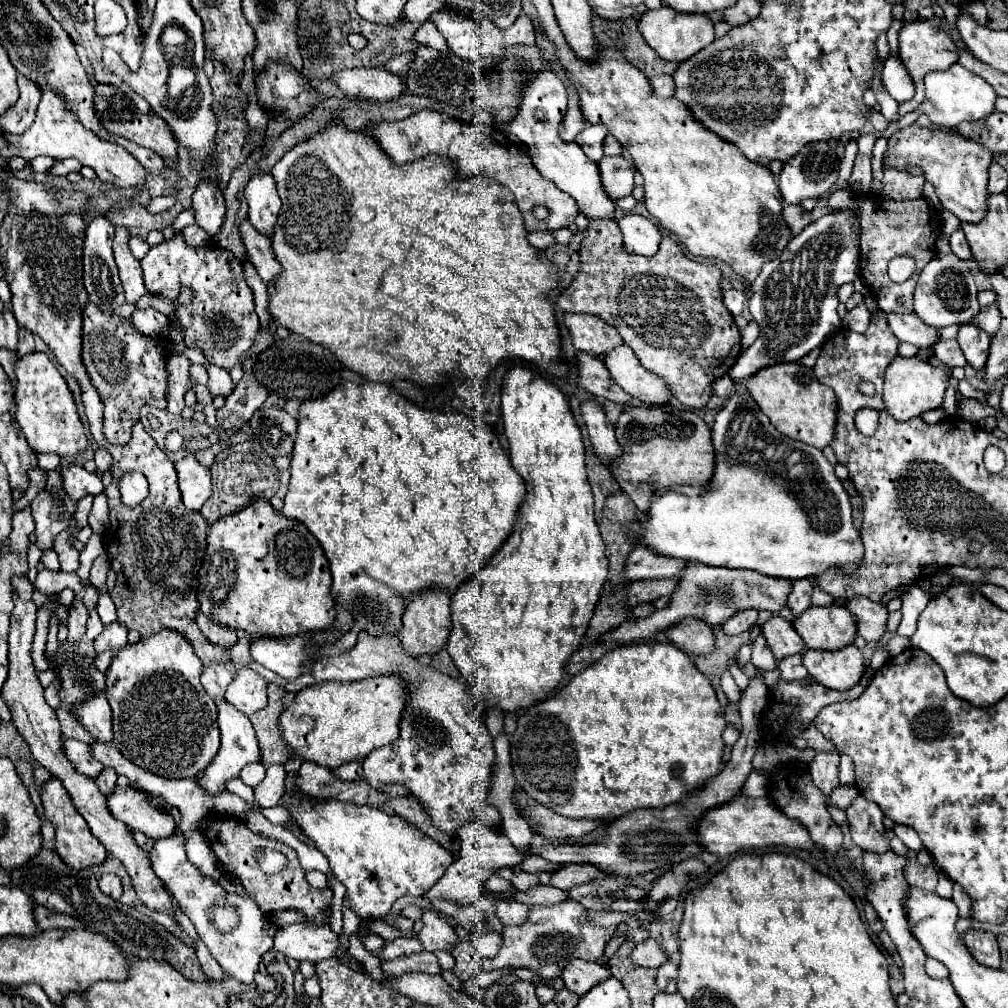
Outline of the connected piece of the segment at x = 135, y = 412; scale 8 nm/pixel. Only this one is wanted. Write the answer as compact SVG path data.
M87 302L83 308L83 364L89 372L105 404L103 432L111 444L127 444L133 424L139 420L139 410L145 404L165 408L167 392L167 338L147 338L129 326L129 320L119 318L115 312L101 310Z

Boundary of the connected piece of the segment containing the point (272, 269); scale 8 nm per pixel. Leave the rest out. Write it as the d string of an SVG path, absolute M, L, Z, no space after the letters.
M249 218L241 220L241 238L247 246L247 258L255 264L265 284L269 284L281 272L281 266L277 264L271 248L271 238L253 230L253 224L249 224Z

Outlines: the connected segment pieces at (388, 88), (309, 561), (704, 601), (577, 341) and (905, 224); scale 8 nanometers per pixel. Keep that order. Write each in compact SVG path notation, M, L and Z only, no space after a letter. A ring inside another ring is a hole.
M381 68L339 70L331 82L347 96L363 100L395 100L405 92L403 80Z
M253 500L249 508L225 516L209 526L205 560L199 572L197 598L201 610L209 618L229 628L241 628L249 636L297 636L311 630L329 630L335 622L331 572L321 544L301 520L287 518L267 500Z
M687 562L685 568L681 570L681 578L677 582L677 588L671 594L671 602L663 610L655 610L647 618L633 618L625 620L621 626L615 630L605 632L599 640L607 644L631 644L631 642L641 642L641 640L657 640L657 634L663 634L665 628L679 624L685 618L697 618L703 620L709 626L723 624L731 616L743 610L767 610L771 614L777 614L785 604L787 596L791 592L791 580L781 580L781 578L771 578L763 576L753 570L731 570L731 568L709 568L705 564L693 564Z
M567 312L563 314L563 320L571 334L573 346L595 358L601 358L605 352L623 344L617 328L605 324L605 320L601 320L599 316L583 312Z
M837 190L829 196L827 206L831 210L845 210L853 208L859 218L861 226L861 260L859 260L859 274L865 286L875 296L879 308L883 312L913 312L913 290L917 284L917 278L925 264L933 260L937 254L935 242L939 238L939 218L935 210L931 210L929 202L925 198L917 200L887 200L879 194L857 194L853 190ZM895 250L903 250L903 254L909 254L917 260L917 268L909 280L903 284L895 284L887 274L887 264L891 258L895 258Z

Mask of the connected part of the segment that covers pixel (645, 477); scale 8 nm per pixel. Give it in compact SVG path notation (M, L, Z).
M625 406L617 420L617 442L623 454L609 464L609 470L621 490L645 512L653 492L671 486L705 486L713 476L715 452L711 444L711 430L703 418L691 410L665 406Z

